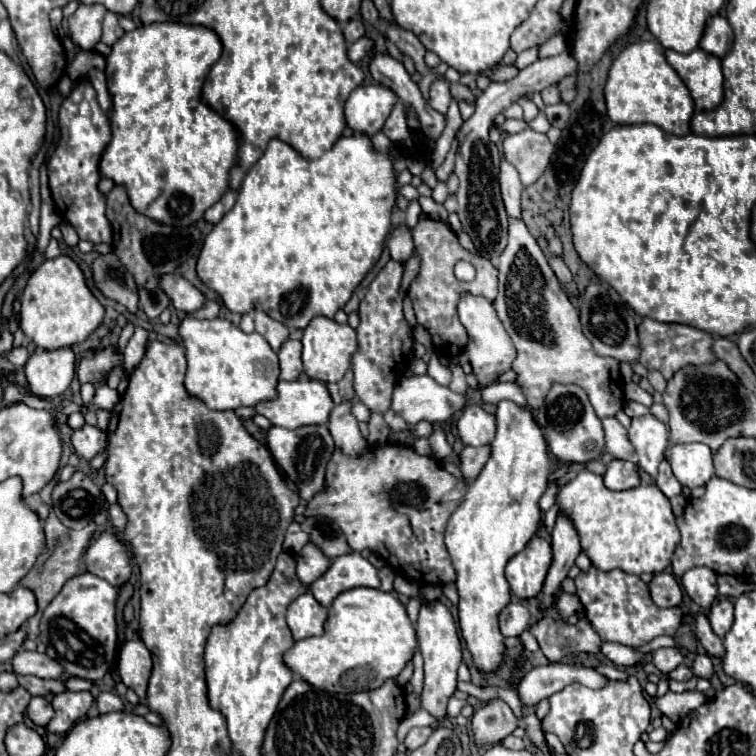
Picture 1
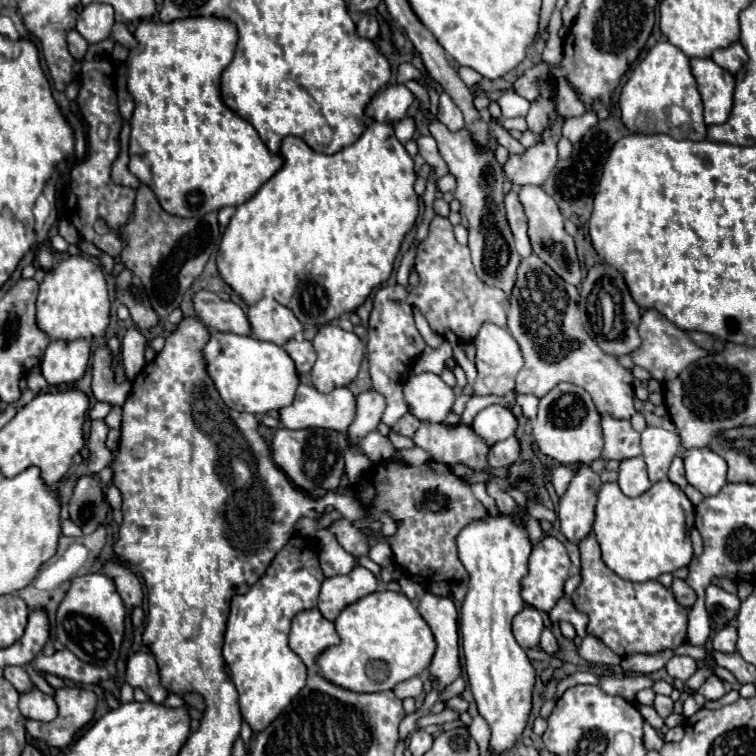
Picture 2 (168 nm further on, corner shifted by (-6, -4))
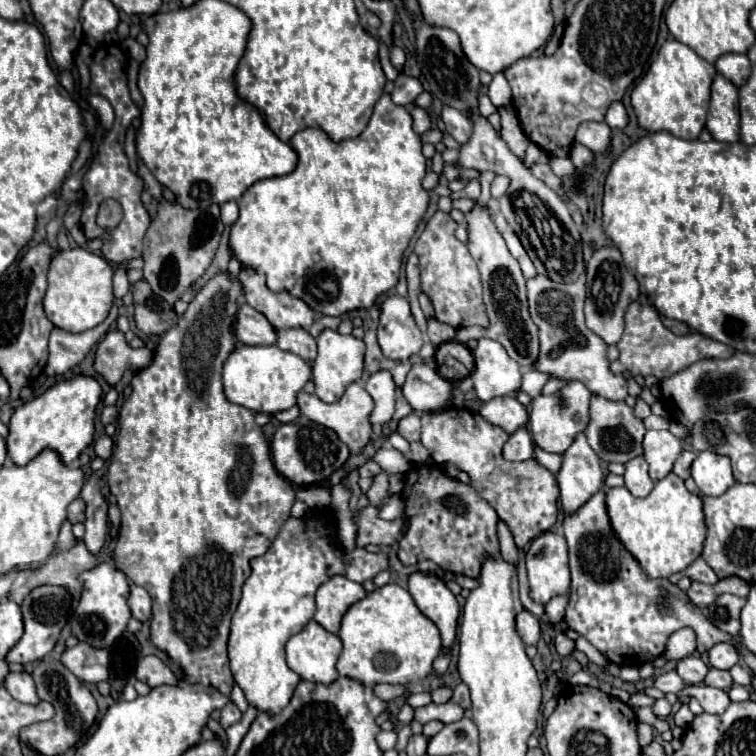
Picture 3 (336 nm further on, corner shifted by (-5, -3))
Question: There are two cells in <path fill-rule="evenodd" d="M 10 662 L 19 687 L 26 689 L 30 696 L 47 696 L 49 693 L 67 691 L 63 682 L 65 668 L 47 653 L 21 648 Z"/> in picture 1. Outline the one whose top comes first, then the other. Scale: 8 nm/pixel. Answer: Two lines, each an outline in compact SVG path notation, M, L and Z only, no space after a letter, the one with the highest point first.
M21 648L11 659L11 666L16 675L33 675L41 679L64 679L65 668L47 653L26 651Z
M16 675L19 687L30 693L30 696L47 696L67 691L64 679L41 679L33 675Z

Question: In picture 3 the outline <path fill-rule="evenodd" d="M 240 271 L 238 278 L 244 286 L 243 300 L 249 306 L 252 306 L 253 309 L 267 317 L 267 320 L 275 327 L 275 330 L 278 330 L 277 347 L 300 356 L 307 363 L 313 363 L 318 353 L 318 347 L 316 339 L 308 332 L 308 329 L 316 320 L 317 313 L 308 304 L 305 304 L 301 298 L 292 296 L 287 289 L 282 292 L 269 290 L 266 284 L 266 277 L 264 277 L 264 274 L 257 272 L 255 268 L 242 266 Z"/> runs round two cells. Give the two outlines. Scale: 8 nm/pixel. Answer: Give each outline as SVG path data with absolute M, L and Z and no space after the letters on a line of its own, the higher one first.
M250 266L240 268L238 278L244 286L244 302L261 312L275 330L283 328L309 329L317 313L301 298L292 296L287 289L272 292L266 284L264 274Z
M283 328L277 332L276 345L281 350L300 356L307 363L313 363L318 347L316 339L304 328Z

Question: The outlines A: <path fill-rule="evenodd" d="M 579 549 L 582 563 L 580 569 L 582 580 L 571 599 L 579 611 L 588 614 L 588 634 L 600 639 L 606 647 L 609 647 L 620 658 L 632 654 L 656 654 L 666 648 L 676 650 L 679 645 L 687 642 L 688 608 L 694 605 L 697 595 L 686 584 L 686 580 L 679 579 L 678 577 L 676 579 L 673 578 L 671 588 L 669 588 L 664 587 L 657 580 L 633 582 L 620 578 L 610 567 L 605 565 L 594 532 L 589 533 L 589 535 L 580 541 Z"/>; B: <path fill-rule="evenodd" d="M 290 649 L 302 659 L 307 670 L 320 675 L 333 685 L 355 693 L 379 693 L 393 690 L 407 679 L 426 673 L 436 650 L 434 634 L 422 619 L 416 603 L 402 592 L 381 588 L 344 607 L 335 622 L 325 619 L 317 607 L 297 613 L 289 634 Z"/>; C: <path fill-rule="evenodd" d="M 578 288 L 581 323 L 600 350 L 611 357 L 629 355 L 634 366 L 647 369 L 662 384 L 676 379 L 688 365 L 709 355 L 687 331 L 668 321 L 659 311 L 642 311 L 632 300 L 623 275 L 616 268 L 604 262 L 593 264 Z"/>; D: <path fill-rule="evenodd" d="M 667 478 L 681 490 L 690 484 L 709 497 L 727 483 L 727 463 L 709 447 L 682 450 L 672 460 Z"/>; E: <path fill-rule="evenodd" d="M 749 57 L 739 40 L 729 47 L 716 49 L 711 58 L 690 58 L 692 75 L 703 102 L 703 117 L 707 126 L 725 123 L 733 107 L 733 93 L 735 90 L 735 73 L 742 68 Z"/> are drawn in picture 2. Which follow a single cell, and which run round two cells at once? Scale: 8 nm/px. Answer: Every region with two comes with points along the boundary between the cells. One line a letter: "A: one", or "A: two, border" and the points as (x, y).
A: two, border (671, 588), (673, 597), (687, 609)
B: two, border (335, 622), (334, 628), (339, 640), (328, 646), (315, 659), (319, 671)
C: two, border (642, 311), (637, 327), (640, 344), (629, 356)
D: two, border (681, 453), (684, 476), (688, 483)
E: two, border (710, 58), (722, 67), (734, 75)

